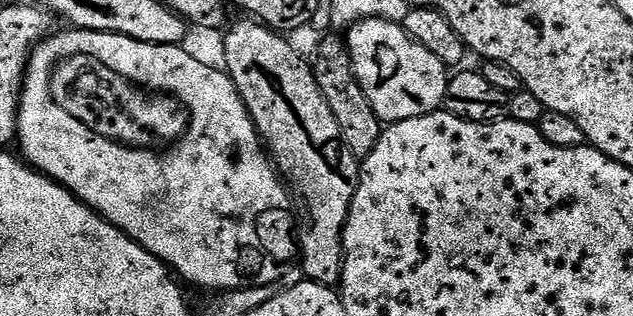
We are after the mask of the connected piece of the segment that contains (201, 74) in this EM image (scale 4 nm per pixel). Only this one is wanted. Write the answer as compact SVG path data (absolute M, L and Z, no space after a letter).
M66 29L67 30L61 31L60 34L55 32L44 38L43 41L32 50L31 58L27 62L27 74L23 78L23 93L19 95L19 128L17 131L17 146L23 149L23 151L21 151L22 157L26 159L32 167L35 167L40 174L46 174L47 177L53 179L54 182L70 190L80 202L90 206L100 218L106 218L107 221L112 222L118 230L124 230L132 240L140 242L153 257L166 262L168 267L170 267L184 283L193 282L195 285L205 286L209 290L228 292L243 290L250 286L271 284L282 277L284 271L286 271L297 258L297 226L295 230L295 218L291 215L293 198L289 193L288 187L285 185L284 179L277 173L276 167L273 165L272 159L269 157L264 143L261 141L261 135L255 128L255 122L251 119L251 113L248 112L247 105L243 102L243 98L239 94L238 88L235 87L235 82L232 80L230 74L224 72L220 67L219 71L215 66L206 66L201 59L194 58L189 51L183 50L184 47L182 45L158 46L156 42L138 42L124 34L108 34L105 30Z

